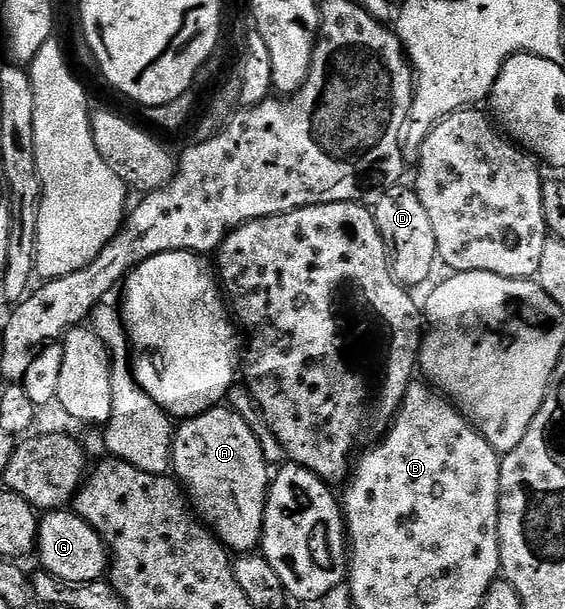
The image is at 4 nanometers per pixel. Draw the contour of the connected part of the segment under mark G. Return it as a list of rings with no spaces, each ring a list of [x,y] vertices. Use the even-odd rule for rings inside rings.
[[[66,508],[52,509],[42,514],[39,523],[37,558],[46,572],[57,575],[69,583],[89,583],[98,581],[108,572],[109,554],[107,545],[97,535],[97,531],[84,517]]]

